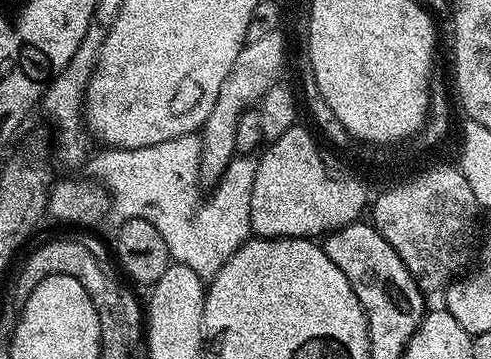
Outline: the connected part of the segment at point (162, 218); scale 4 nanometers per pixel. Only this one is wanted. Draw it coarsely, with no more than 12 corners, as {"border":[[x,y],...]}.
{"border":[[201,139],[85,161],[115,221],[144,218],[208,282],[251,239],[256,163],[198,204]]}

